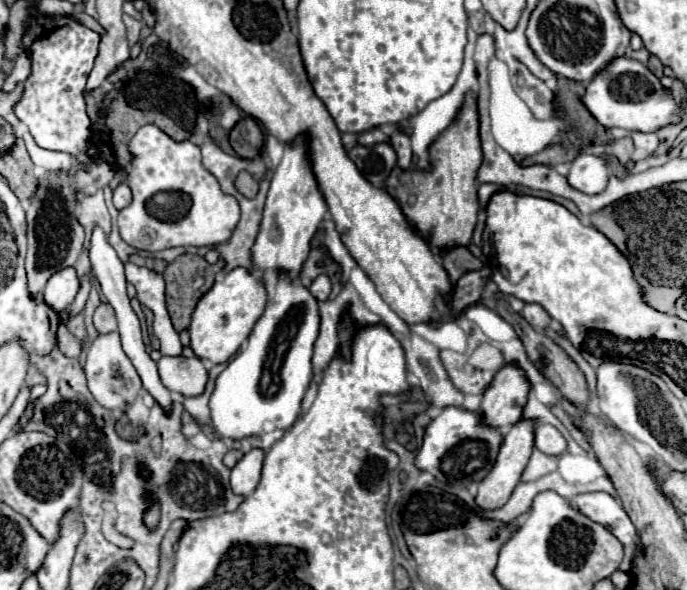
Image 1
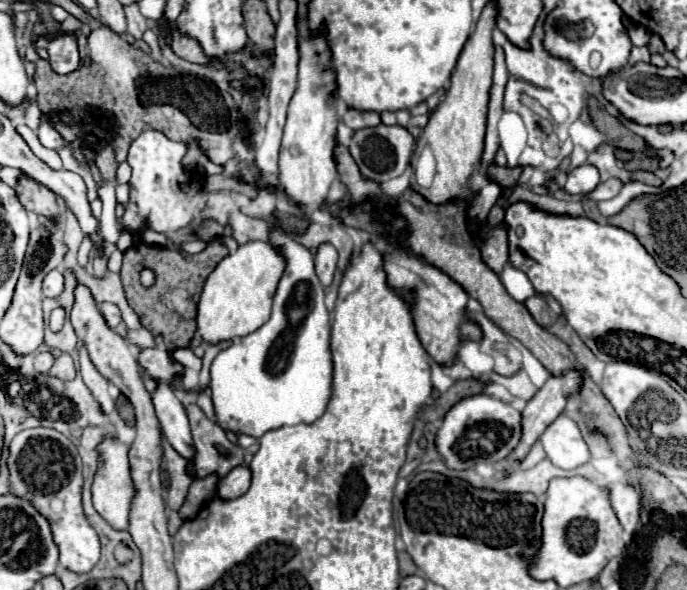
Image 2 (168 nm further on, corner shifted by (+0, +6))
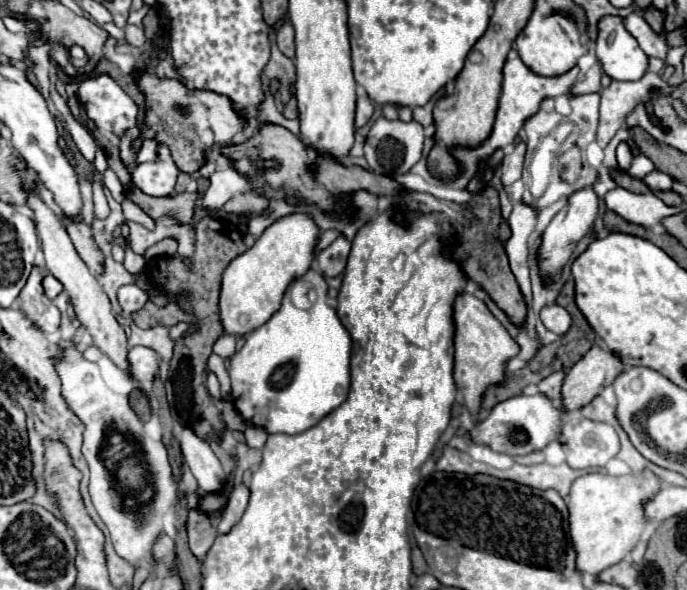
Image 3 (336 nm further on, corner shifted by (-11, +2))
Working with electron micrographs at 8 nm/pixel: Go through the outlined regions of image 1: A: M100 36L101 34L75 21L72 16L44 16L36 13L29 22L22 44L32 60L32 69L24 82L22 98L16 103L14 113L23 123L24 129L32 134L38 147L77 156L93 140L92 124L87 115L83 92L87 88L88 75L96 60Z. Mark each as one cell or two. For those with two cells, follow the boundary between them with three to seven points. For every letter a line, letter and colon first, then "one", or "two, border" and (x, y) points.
A: one

